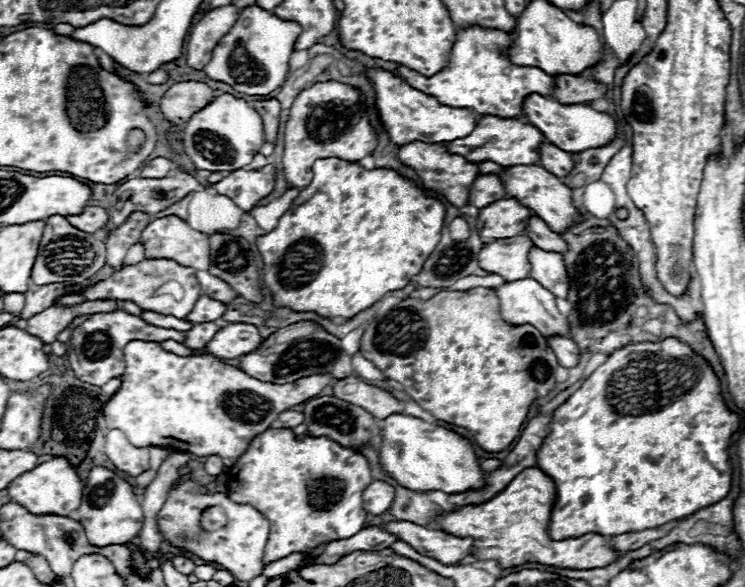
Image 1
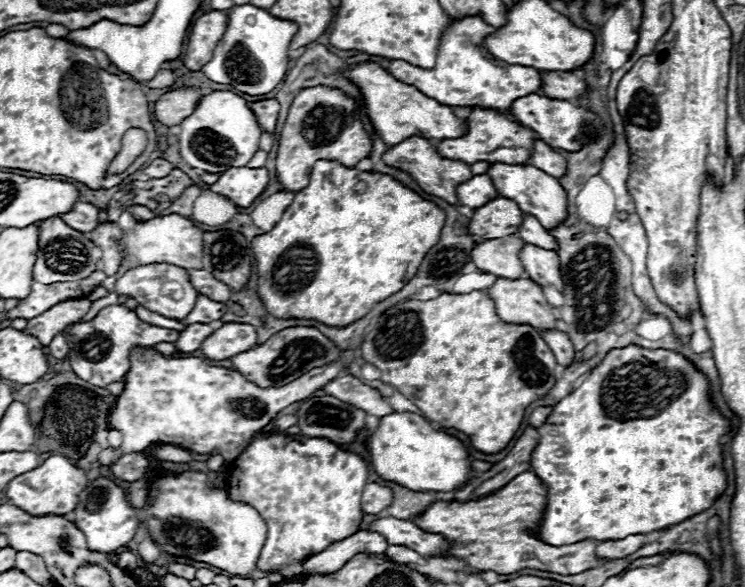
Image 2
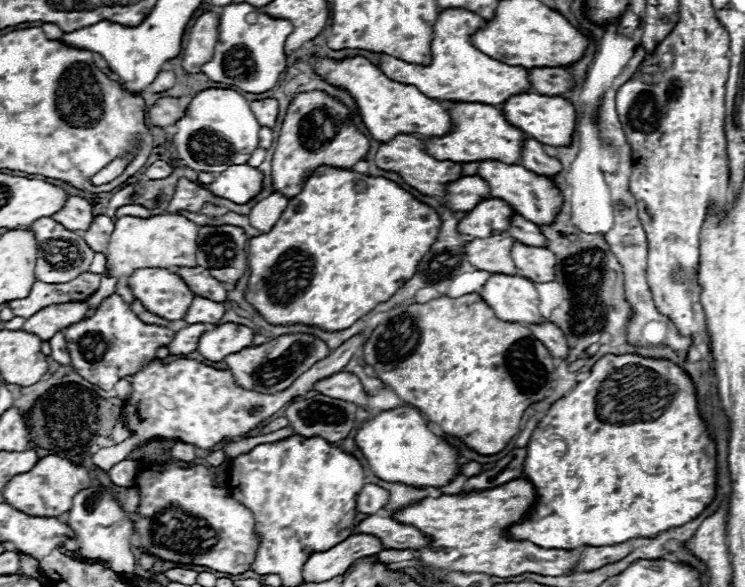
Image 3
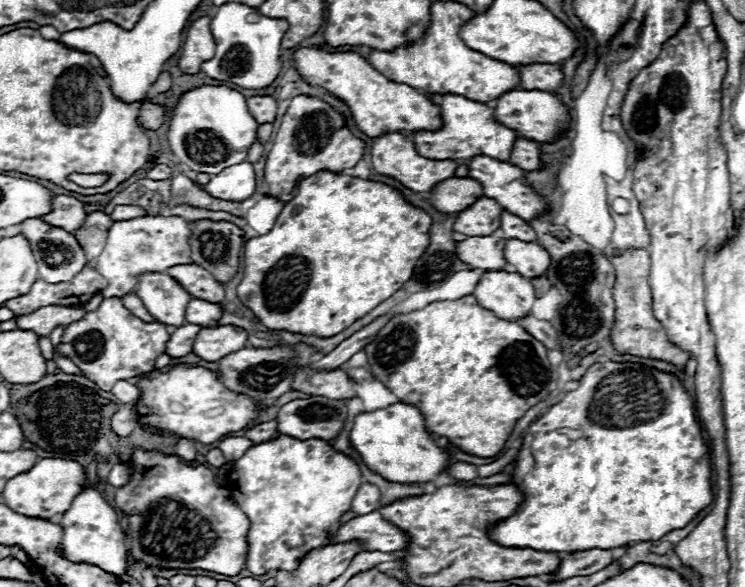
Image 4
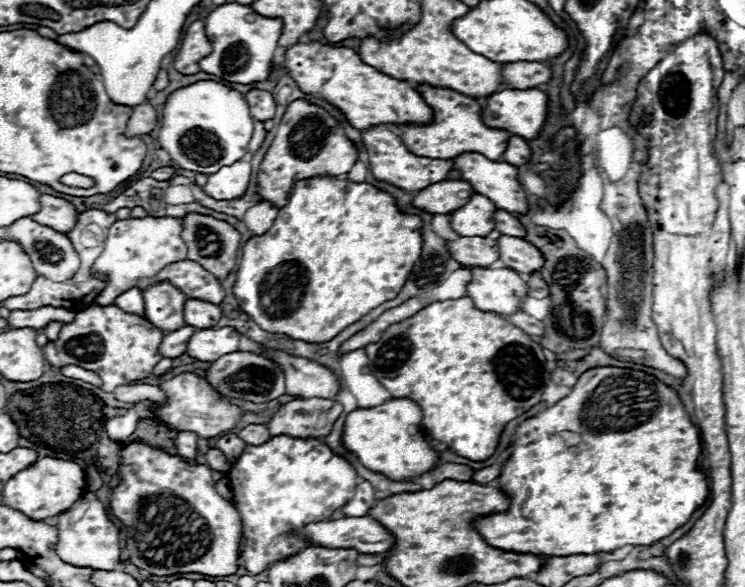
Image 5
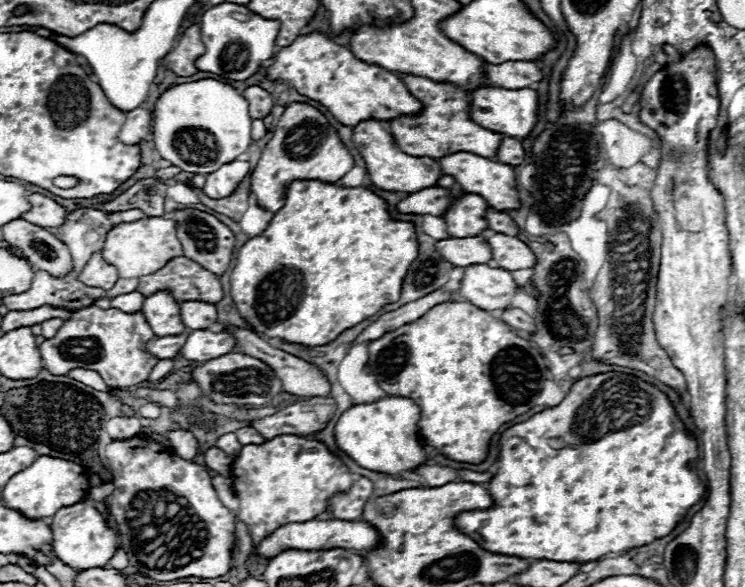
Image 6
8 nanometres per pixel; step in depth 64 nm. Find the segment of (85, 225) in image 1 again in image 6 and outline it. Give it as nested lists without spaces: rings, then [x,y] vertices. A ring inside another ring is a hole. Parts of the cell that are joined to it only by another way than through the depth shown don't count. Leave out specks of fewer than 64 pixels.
[[[30,194],[30,204],[32,204],[32,210],[30,212],[24,212],[20,218],[36,224],[36,226],[42,226],[42,228],[60,228],[66,218],[68,218],[68,212],[62,204],[54,202],[52,198],[48,196],[42,196],[42,194]]]

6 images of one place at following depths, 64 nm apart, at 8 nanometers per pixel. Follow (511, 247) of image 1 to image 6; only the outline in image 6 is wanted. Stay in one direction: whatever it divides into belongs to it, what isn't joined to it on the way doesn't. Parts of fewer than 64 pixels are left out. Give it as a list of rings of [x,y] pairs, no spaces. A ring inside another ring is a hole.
[[[482,236],[476,238],[448,238],[436,244],[440,256],[454,266],[466,268],[472,264],[488,264],[492,260],[492,248]]]

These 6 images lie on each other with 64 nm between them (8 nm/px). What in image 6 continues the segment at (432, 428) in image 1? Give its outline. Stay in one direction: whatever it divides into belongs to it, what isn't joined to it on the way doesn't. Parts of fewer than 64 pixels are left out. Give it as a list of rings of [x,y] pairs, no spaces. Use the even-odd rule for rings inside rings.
[[[388,396],[372,404],[356,404],[340,416],[334,428],[336,444],[352,460],[356,460],[358,466],[390,476],[400,476],[402,472],[412,472],[426,464],[428,458],[420,440],[418,418],[420,408],[412,402],[412,398]]]

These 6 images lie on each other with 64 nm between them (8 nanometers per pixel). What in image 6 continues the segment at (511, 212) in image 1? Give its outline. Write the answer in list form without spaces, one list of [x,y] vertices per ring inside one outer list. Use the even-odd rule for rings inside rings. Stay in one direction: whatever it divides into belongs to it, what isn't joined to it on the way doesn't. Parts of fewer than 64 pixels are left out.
[[[464,194],[462,198],[456,198],[456,202],[444,214],[450,236],[480,236],[488,228],[488,222],[484,222],[488,208],[488,202],[484,202],[484,198],[476,198],[476,194]]]

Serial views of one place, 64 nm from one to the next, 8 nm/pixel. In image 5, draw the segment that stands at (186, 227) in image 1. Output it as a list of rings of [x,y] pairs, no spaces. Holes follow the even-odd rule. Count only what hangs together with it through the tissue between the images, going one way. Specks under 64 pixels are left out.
[[[144,216],[144,218],[130,218],[130,220],[118,220],[110,226],[106,246],[98,260],[94,262],[94,268],[102,274],[108,276],[104,294],[100,294],[98,304],[106,306],[112,304],[116,296],[120,296],[124,290],[134,288],[138,278],[142,276],[154,276],[168,264],[180,262],[188,258],[188,248],[184,240],[180,238],[182,234],[182,220],[172,218],[172,216]]]

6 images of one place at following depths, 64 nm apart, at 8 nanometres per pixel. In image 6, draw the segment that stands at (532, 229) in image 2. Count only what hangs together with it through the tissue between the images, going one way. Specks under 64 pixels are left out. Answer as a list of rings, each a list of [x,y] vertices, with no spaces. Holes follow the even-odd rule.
[[[488,210],[486,214],[486,220],[488,220],[488,226],[498,232],[498,234],[508,234],[508,236],[518,236],[520,228],[518,224],[504,212],[504,214],[496,214],[496,210]]]

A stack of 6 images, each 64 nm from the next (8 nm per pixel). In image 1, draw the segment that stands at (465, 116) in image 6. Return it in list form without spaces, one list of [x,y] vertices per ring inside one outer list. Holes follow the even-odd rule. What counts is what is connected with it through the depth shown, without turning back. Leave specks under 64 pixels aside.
[[[480,116],[474,132],[468,138],[460,138],[456,142],[446,142],[444,146],[452,154],[460,154],[470,162],[496,162],[502,166],[516,166],[516,162],[538,162],[540,160],[540,144],[544,142],[544,134],[532,126],[530,122],[498,118],[498,116]]]

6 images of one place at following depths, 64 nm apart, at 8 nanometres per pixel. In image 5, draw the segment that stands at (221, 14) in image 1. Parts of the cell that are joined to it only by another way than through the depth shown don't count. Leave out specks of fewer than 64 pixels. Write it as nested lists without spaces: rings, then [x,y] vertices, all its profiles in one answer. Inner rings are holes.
[[[196,20],[188,26],[178,56],[174,60],[174,68],[180,74],[196,74],[200,72],[198,62],[200,58],[206,58],[212,52],[212,44],[208,42],[208,36],[204,34],[204,22]]]

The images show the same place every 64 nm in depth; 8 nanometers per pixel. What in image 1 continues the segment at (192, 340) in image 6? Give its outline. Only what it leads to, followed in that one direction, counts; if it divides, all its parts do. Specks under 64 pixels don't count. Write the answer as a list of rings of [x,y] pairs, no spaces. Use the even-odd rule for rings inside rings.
[[[228,324],[224,326],[206,346],[210,354],[216,358],[228,360],[228,358],[240,358],[244,354],[250,354],[258,350],[262,344],[262,336],[256,326],[252,324]]]

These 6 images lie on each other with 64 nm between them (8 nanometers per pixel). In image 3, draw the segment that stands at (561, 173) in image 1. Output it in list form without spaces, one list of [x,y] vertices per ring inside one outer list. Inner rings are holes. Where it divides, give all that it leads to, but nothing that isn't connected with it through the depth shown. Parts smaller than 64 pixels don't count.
[[[530,138],[526,144],[524,144],[524,150],[522,150],[522,160],[520,160],[522,166],[528,166],[528,170],[536,172],[536,174],[544,174],[544,176],[554,176],[562,170],[562,164],[548,156],[542,148],[542,144],[534,138]]]

